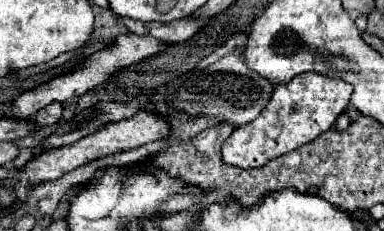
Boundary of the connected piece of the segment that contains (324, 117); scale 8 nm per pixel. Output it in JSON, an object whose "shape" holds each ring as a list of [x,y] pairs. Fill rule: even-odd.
{"shape":[[[303,72],[289,80],[289,84],[275,86],[265,112],[253,120],[253,124],[233,130],[233,134],[223,142],[223,162],[237,168],[257,168],[299,148],[301,144],[315,140],[335,124],[339,114],[343,114],[343,110],[349,106],[351,94],[353,86],[349,82],[325,78],[315,72]]]}

